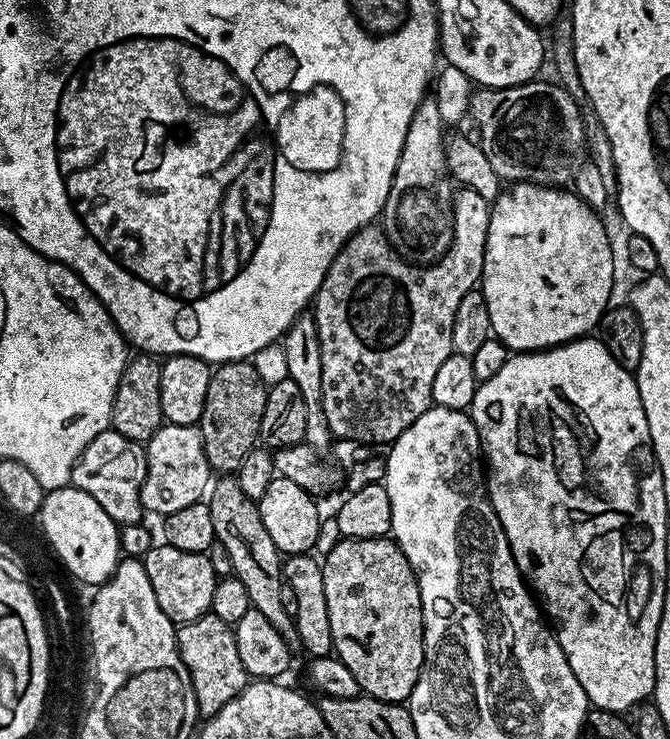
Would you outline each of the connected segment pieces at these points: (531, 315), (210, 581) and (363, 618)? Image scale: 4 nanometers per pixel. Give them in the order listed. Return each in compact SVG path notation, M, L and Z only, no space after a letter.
M543 184L511 185L512 192L501 191L500 197L491 201L490 226L486 238L486 254L484 255L484 275L482 291L486 298L486 306L490 310L490 326L492 336L508 347L513 353L539 352L541 348L555 348L557 344L566 344L569 340L578 340L589 335L588 332L599 325L604 313L610 307L608 299L612 296L612 279L616 276L616 260L612 257L612 244L608 241L608 232L604 229L601 213L594 211L575 191L565 190L560 186Z
M160 542L142 559L146 566L146 578L150 578L150 586L154 586L154 594L158 597L158 606L162 606L162 614L166 614L173 624L189 624L199 616L209 615L218 577L214 566L210 566L207 554L178 550L167 542Z
M341 538L334 546L334 550L330 550L330 554L323 557L322 567L324 570L324 581L326 582L326 610L330 610L330 634L332 635L332 646L336 659L342 661L346 666L346 670L350 670L350 674L354 674L354 678L358 682L363 695L384 700L388 704L403 705L418 682L418 674L422 670L422 662L424 661L422 598L420 597L420 587L416 581L416 575L406 558L406 554L402 554L402 550L395 540L391 538L381 538L379 540L350 540Z

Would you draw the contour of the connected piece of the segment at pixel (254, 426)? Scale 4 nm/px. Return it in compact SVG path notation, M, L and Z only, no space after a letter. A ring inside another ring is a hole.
M232 360L229 364L219 365L210 378L210 390L206 390L206 406L202 410L199 422L202 434L202 446L206 450L208 467L216 474L232 474L240 467L240 460L246 458L251 448L257 447L260 440L260 423L262 410L266 410L268 388L258 378L258 370L248 360Z

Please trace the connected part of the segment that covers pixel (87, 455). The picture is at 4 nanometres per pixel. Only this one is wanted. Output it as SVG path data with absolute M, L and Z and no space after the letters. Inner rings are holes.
M108 429L98 434L80 455L71 472L71 485L90 494L117 525L137 524L144 516L140 492L147 461L147 451L139 441L123 438L122 434Z

